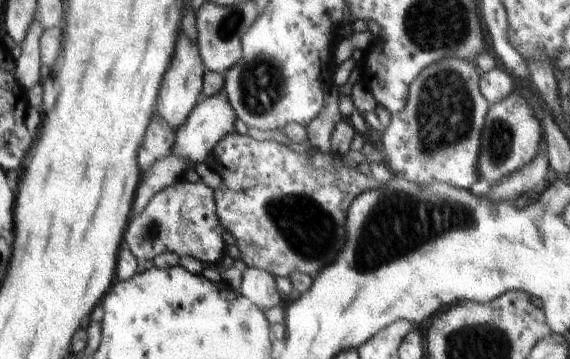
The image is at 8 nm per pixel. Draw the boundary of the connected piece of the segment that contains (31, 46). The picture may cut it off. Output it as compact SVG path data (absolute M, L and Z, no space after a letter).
M34 20L26 38L22 40L21 54L17 59L16 74L19 84L24 84L26 88L31 88L38 82L42 82L40 77L41 52L39 48L40 37L44 32L40 22Z

